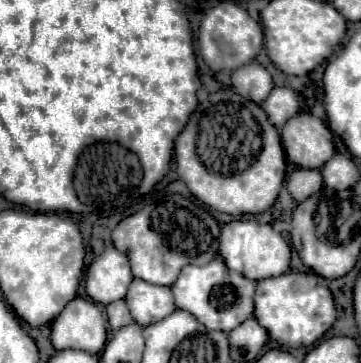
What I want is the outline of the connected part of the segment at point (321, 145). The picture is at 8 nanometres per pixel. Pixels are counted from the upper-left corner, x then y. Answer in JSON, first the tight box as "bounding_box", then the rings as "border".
{"bounding_box":[281,112,333,168],"border":[[[301,112],[287,120],[281,130],[281,142],[287,158],[301,168],[321,168],[333,154],[333,134],[323,120]]]}

